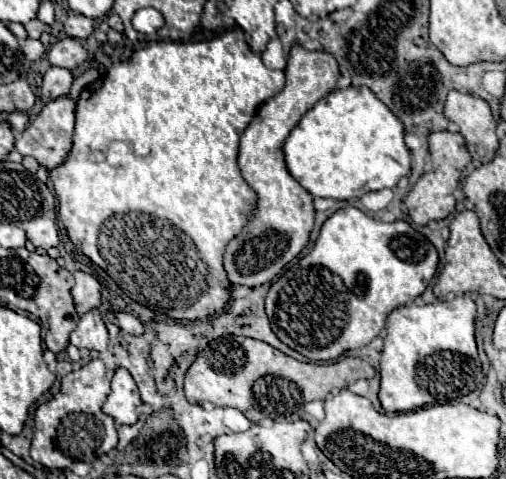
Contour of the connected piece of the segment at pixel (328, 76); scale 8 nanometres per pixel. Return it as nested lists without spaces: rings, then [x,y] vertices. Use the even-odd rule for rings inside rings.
[[[294,45],[284,73],[284,89],[258,109],[240,137],[238,167],[244,181],[254,189],[258,201],[256,211],[250,215],[244,229],[226,245],[224,271],[232,285],[246,285],[252,289],[272,281],[274,275],[308,245],[310,231],[314,227],[312,195],[288,173],[282,143],[302,115],[334,89],[338,79],[338,63],[326,51],[306,51],[300,45]]]

